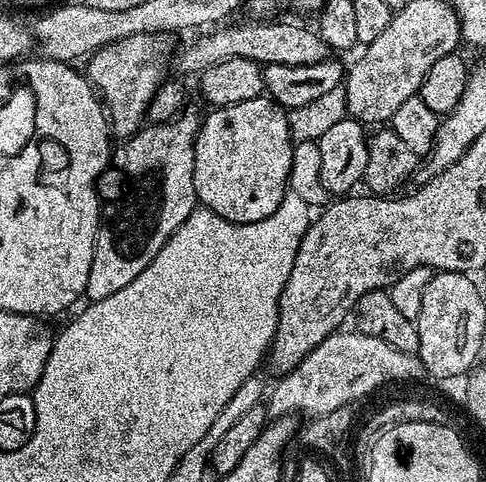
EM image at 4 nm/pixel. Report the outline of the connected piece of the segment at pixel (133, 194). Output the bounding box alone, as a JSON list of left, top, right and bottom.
[84,110,200,301]

